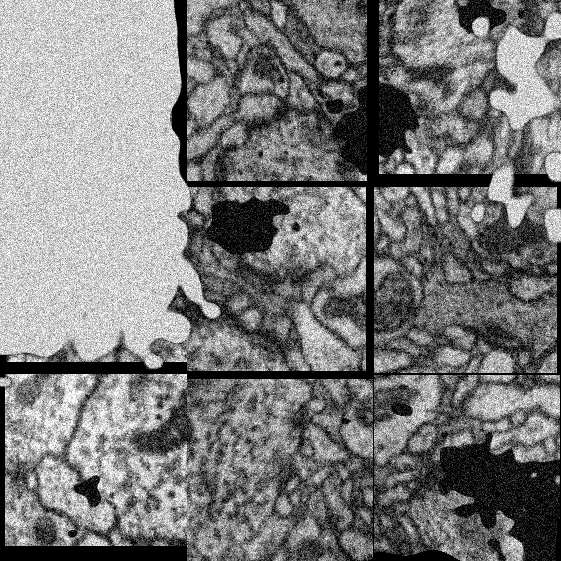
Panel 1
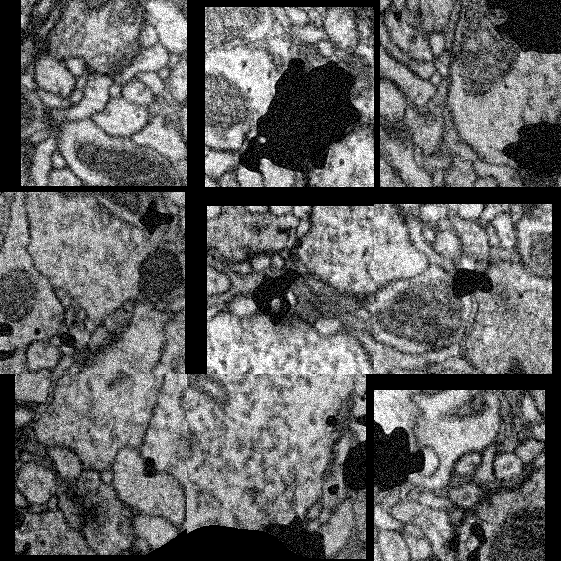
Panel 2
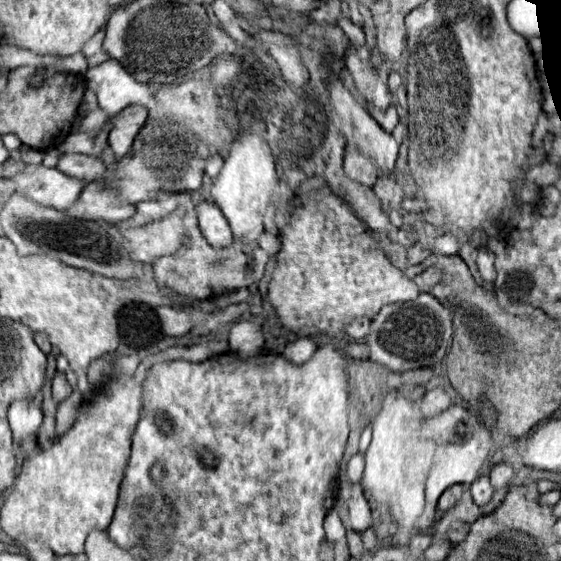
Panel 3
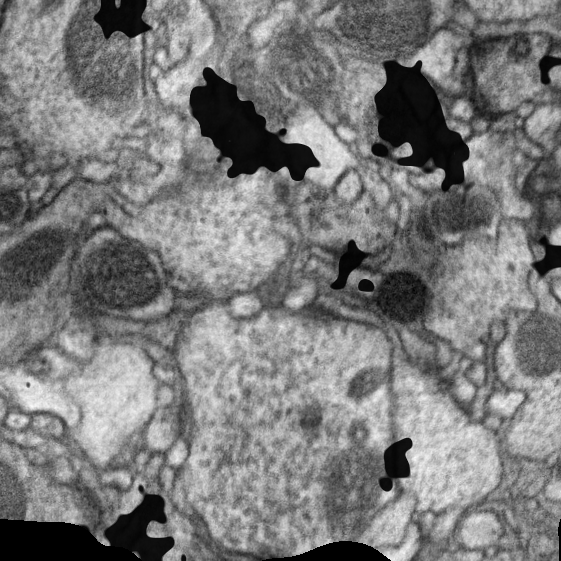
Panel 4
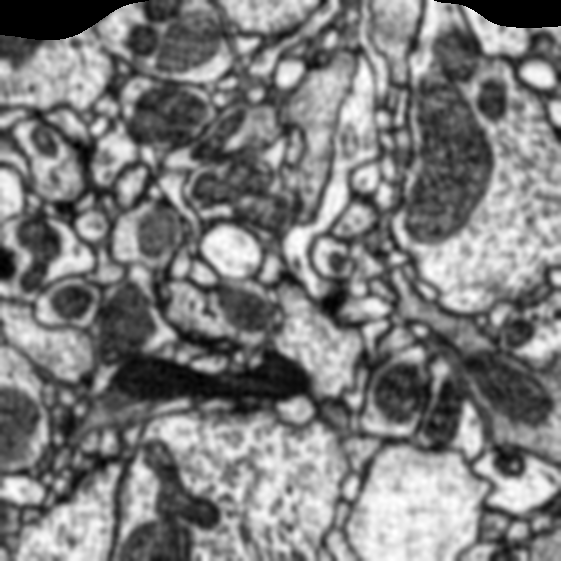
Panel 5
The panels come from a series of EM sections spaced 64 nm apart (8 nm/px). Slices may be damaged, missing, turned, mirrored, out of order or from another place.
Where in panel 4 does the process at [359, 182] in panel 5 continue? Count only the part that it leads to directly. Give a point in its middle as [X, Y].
[177, 46]

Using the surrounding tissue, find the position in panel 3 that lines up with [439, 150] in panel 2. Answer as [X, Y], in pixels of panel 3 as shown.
[412, 209]

